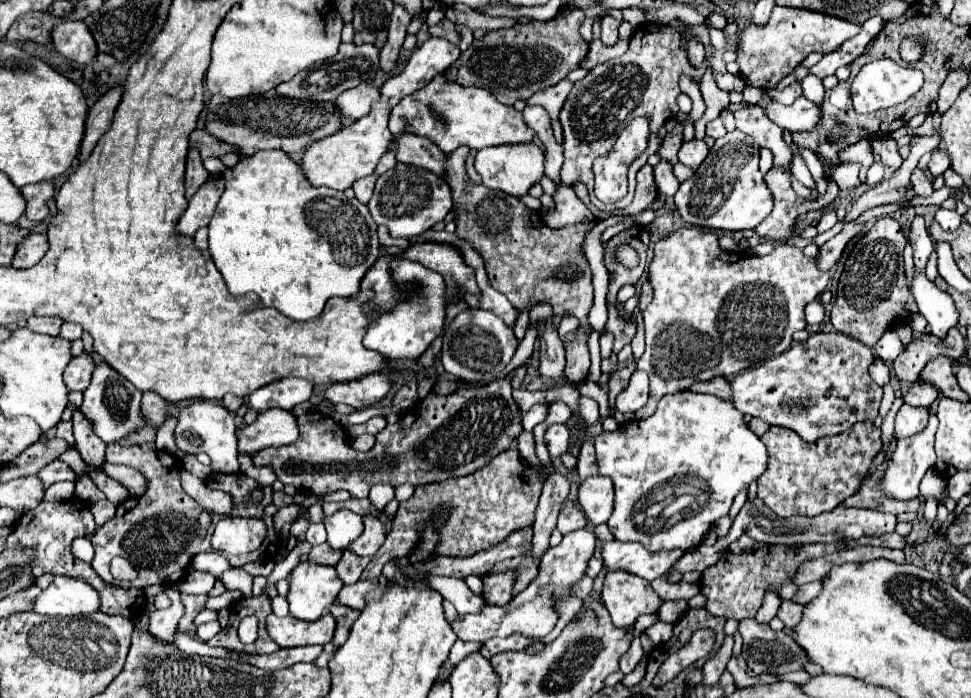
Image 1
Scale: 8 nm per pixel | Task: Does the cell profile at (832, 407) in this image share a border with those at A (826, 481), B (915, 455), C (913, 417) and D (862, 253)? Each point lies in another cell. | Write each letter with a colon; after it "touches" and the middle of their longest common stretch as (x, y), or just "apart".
A: touches (821, 437)
B: apart
C: apart
D: touches (855, 339)

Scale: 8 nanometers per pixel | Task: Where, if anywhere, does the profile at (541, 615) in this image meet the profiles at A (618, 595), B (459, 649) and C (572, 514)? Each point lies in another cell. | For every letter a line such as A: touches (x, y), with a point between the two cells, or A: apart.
A: apart
B: touches (470, 640)
C: touches (574, 530)

